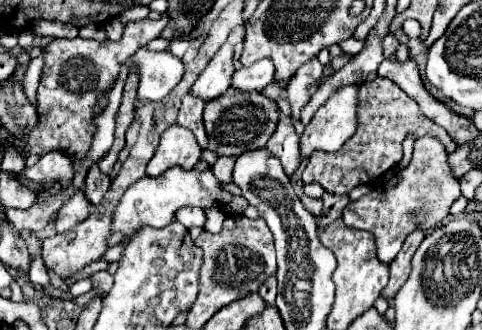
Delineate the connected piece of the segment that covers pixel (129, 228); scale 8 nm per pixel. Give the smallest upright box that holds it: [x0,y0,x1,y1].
[112,167,232,239]

